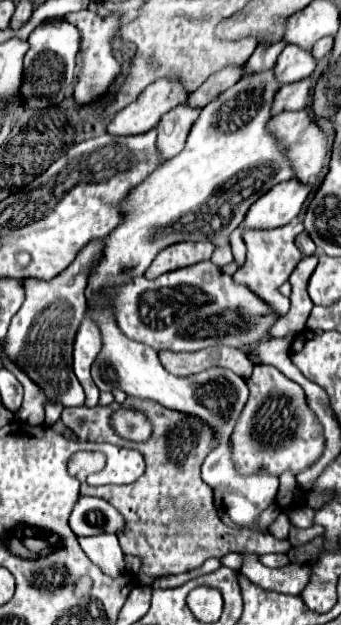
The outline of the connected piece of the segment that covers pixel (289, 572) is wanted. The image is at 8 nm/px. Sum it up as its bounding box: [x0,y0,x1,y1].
[240,552,310,596]

